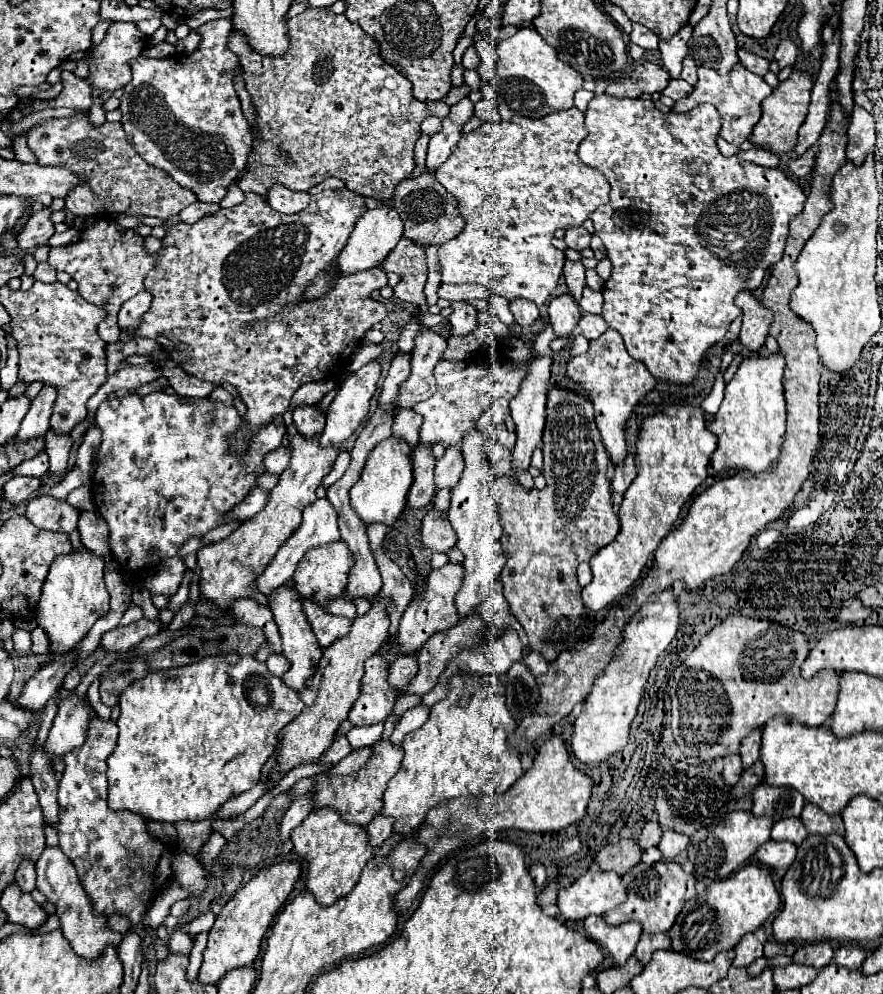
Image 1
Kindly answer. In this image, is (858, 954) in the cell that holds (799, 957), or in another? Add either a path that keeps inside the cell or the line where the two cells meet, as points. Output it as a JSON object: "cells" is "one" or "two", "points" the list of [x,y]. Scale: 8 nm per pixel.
{"cells":"two","points":[[832,962],[835,954],[835,947]]}

